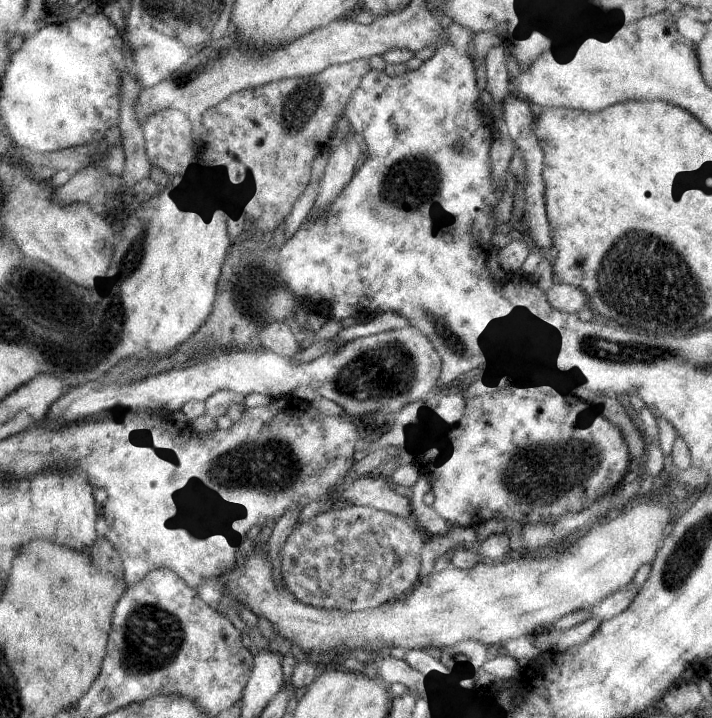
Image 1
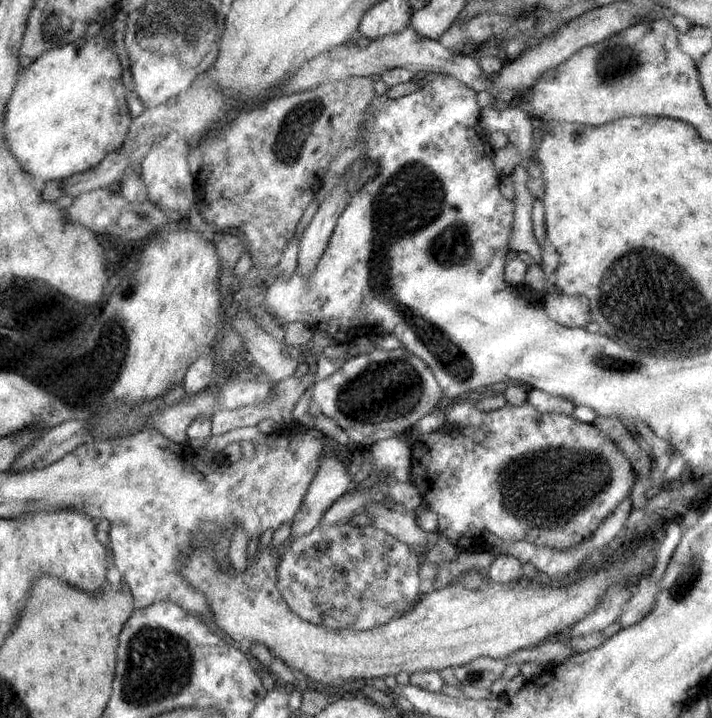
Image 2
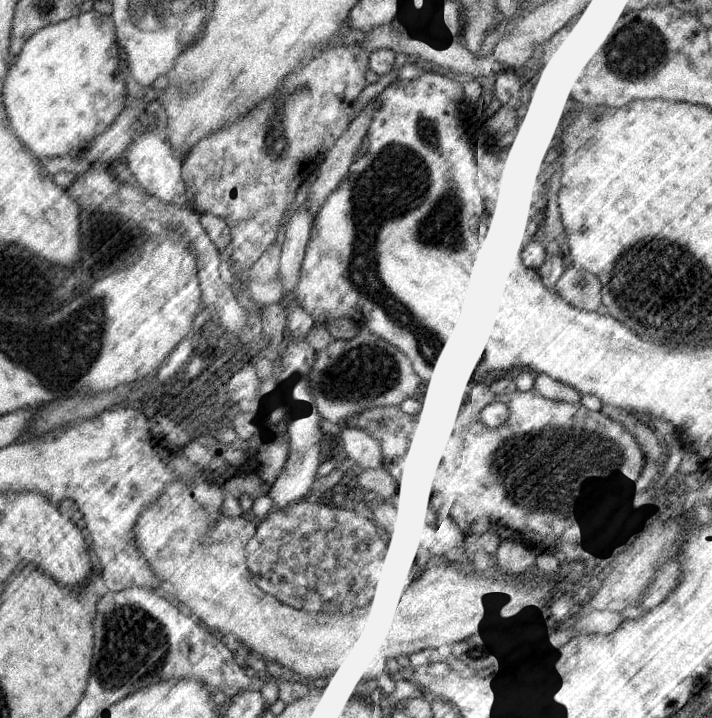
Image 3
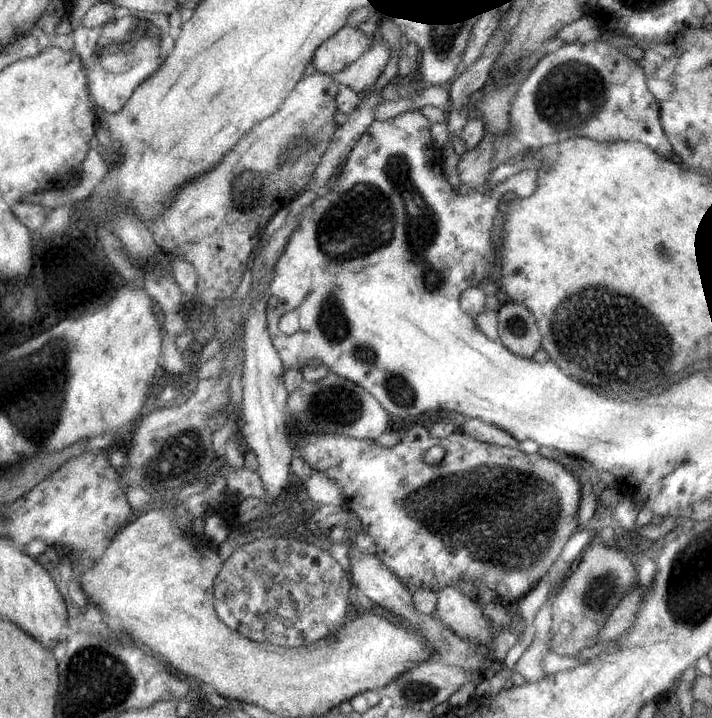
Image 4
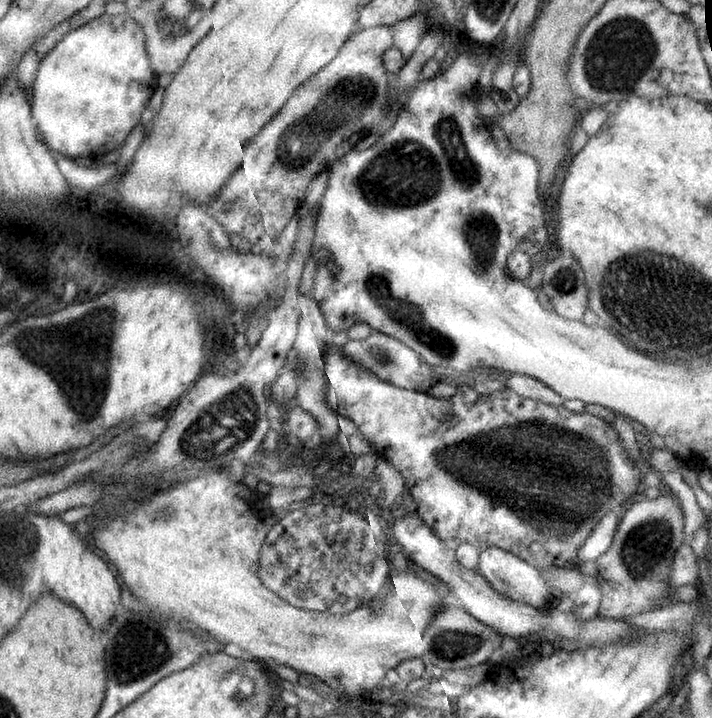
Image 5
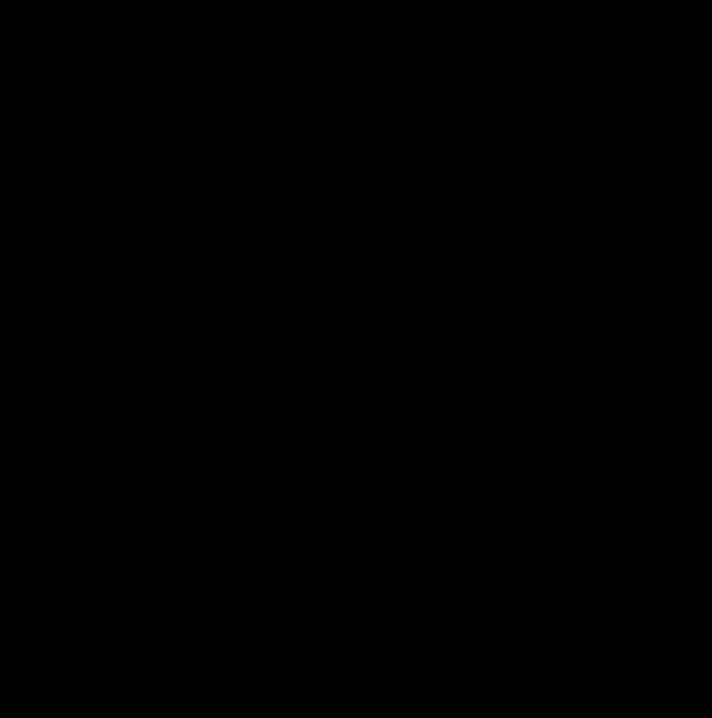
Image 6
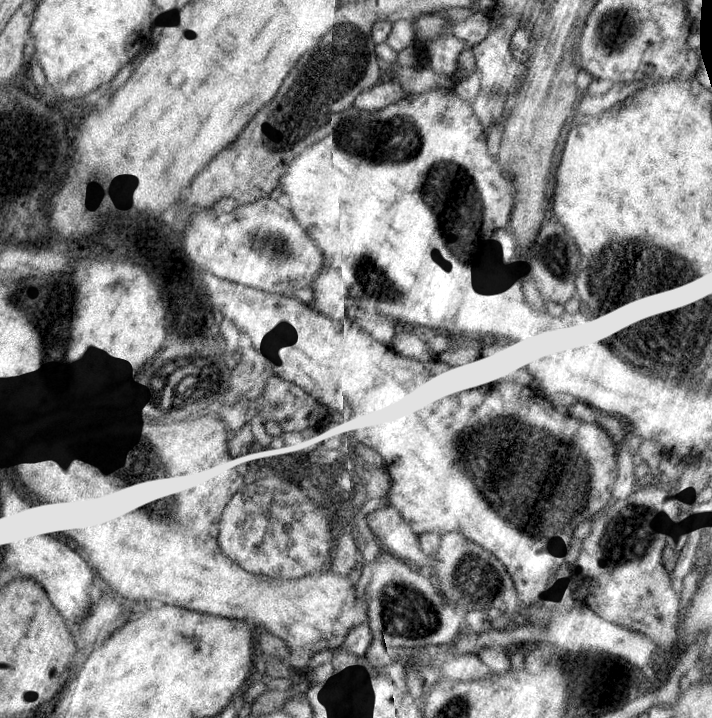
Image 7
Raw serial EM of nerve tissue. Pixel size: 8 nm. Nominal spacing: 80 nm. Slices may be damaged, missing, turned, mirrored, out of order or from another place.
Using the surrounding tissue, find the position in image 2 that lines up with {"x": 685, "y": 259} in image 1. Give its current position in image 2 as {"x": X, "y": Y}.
{"x": 686, "y": 271}

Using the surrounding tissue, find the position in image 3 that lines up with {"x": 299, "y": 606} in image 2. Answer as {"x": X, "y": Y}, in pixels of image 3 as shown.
{"x": 277, "y": 588}

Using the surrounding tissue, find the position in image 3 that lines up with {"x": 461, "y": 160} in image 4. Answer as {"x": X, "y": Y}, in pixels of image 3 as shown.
{"x": 498, "y": 107}

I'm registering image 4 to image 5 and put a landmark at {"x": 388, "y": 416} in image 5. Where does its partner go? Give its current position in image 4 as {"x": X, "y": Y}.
{"x": 344, "y": 463}

